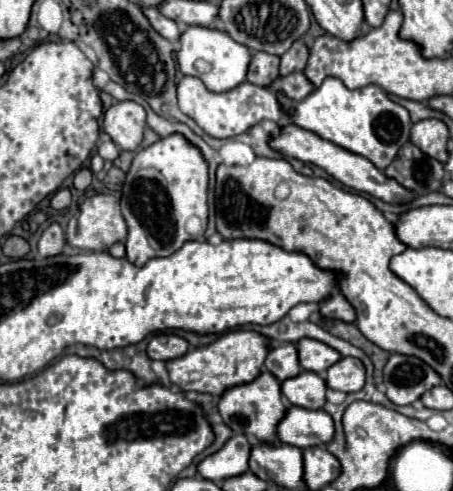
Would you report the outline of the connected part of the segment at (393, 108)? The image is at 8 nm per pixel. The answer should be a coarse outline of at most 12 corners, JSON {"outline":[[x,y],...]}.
{"outline":[[325,78],[295,124],[385,170],[409,112],[381,86]]}

